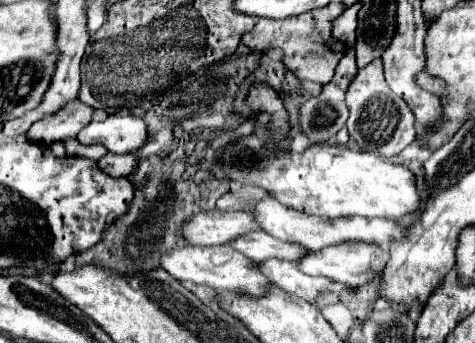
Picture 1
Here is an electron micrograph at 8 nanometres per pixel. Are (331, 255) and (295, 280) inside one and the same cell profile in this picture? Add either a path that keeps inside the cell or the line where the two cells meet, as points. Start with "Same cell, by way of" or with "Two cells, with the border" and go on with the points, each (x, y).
Two cells, with the border (295, 261), (299, 269), (304, 271), (304, 274), (324, 277), (329, 281)

